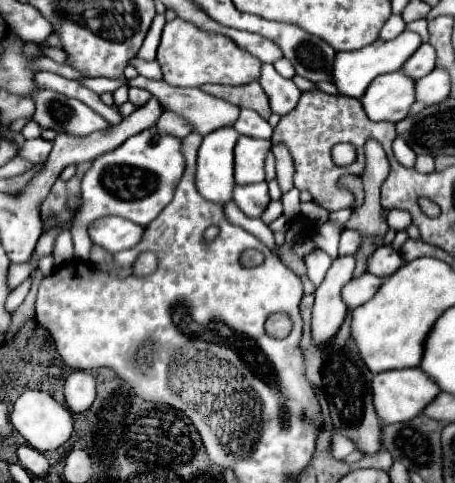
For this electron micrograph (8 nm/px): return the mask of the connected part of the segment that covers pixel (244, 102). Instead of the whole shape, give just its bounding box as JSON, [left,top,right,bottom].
[202,81,271,119]

